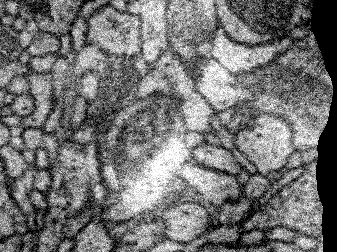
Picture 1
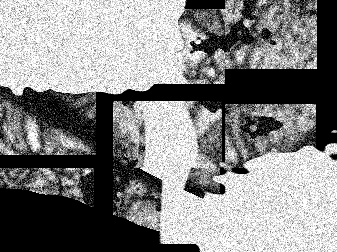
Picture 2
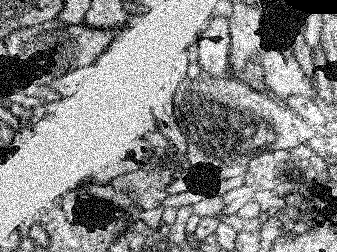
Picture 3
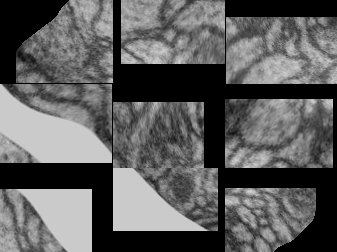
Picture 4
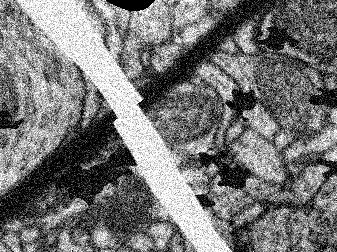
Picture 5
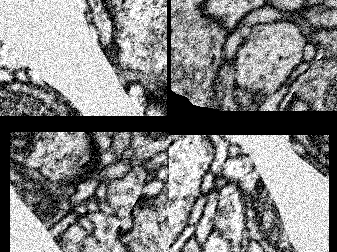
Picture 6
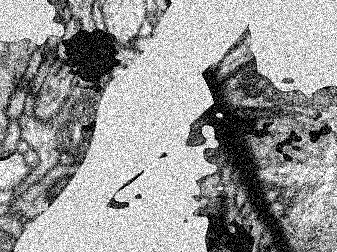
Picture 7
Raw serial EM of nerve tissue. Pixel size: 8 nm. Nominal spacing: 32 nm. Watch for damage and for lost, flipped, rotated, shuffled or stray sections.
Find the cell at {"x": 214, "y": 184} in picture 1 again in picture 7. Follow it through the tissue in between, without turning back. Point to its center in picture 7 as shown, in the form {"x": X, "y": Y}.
{"x": 81, "y": 5}

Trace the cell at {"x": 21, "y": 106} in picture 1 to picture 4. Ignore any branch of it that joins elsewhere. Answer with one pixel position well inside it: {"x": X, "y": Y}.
{"x": 250, "y": 202}

